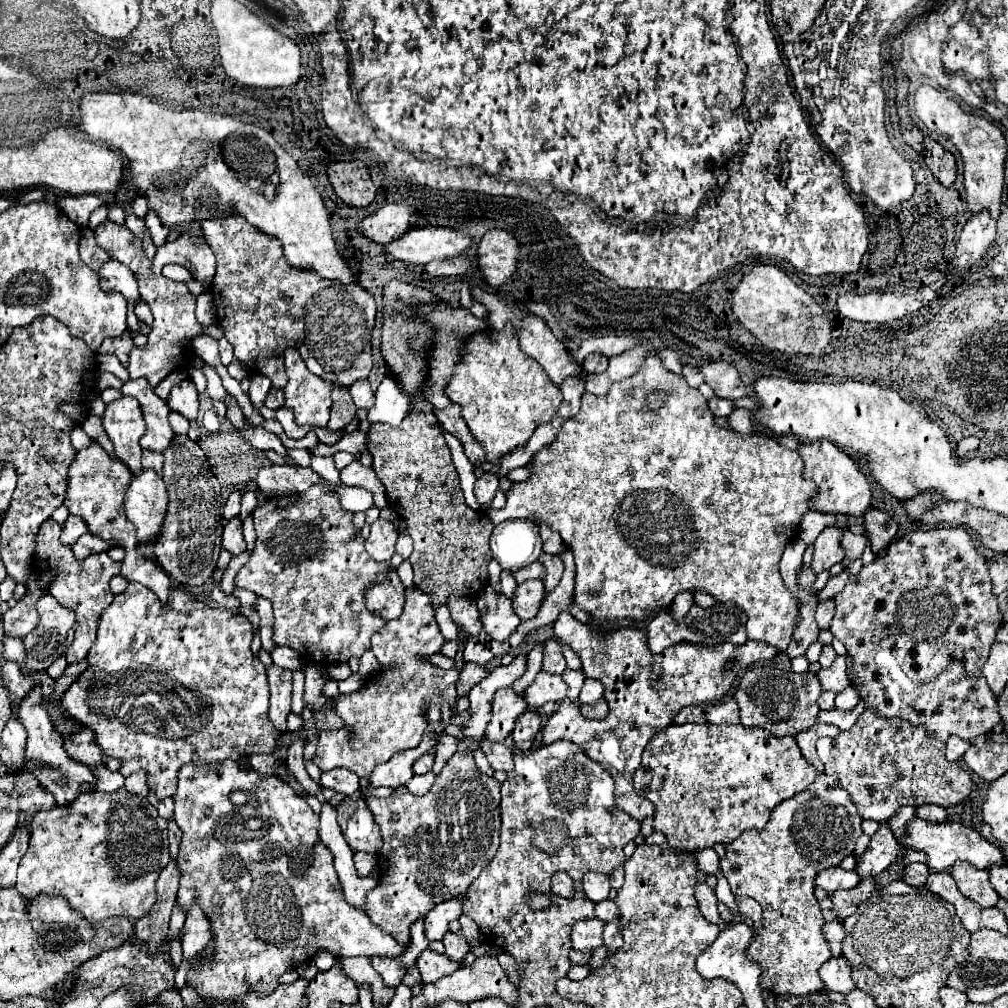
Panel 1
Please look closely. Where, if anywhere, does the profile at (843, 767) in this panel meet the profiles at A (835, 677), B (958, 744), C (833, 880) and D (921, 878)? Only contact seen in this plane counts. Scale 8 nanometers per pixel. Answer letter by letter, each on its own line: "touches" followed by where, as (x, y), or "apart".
A: apart
B: touches (946, 757)
C: apart
D: apart

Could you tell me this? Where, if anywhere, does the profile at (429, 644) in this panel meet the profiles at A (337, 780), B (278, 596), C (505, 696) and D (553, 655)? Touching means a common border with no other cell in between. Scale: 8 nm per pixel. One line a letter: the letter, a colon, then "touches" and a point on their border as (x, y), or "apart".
A: touches (343, 768)
B: touches (374, 633)
C: apart
D: apart

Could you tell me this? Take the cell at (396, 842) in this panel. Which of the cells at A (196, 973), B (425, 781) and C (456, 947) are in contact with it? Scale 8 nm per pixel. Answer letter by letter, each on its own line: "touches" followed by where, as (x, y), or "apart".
A: touches (382, 931)
B: touches (424, 793)
C: apart

